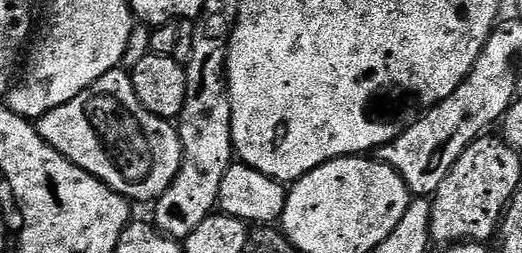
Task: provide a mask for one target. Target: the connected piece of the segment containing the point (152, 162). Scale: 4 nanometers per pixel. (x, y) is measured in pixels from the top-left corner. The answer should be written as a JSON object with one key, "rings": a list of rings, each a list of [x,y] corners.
{"rings":[[[125,69],[103,73],[99,81],[83,89],[83,93],[67,101],[67,105],[59,105],[59,109],[51,109],[51,113],[36,120],[35,126],[43,141],[47,141],[60,155],[134,204],[149,205],[156,201],[169,188],[171,181],[175,181],[181,168],[181,138],[177,136],[176,126],[170,120],[155,117],[155,113],[143,109],[135,97],[132,74]]]}

